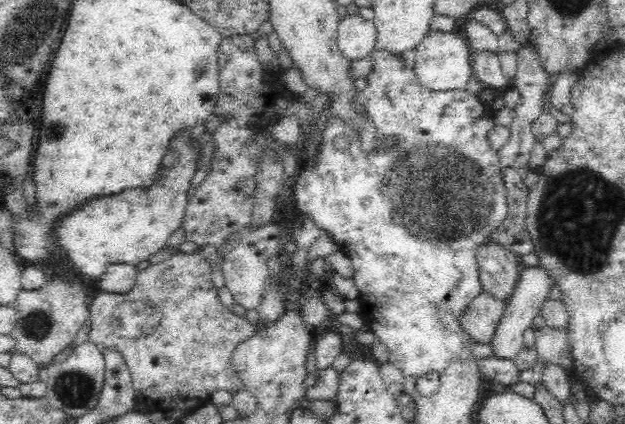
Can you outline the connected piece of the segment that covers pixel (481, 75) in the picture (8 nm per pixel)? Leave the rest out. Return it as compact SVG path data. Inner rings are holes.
M476 51L471 54L472 72L489 90L498 90L509 85L509 78L504 75L504 69L497 51Z

